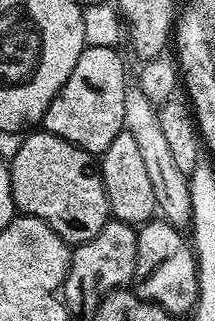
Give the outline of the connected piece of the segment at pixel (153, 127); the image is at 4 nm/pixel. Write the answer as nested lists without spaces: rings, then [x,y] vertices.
[[[137,86],[129,87],[126,94],[126,114],[124,115],[124,131],[133,135],[138,141],[142,158],[146,162],[146,170],[150,173],[150,182],[154,185],[154,198],[159,215],[169,220],[175,228],[184,230],[192,222],[192,198],[190,196],[189,177],[180,169],[176,156],[172,153],[172,144],[168,141],[165,121],[161,120],[158,108],[150,99],[142,94]]]

